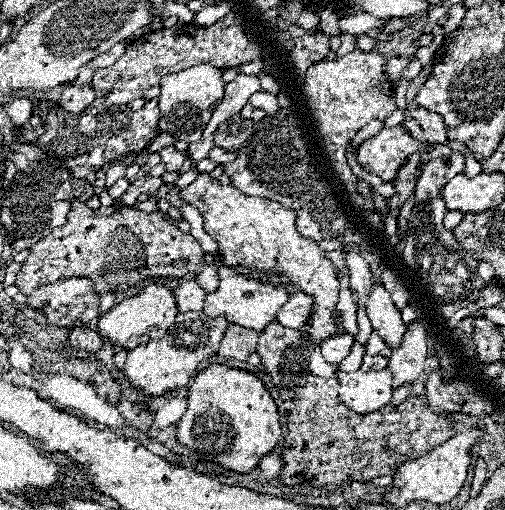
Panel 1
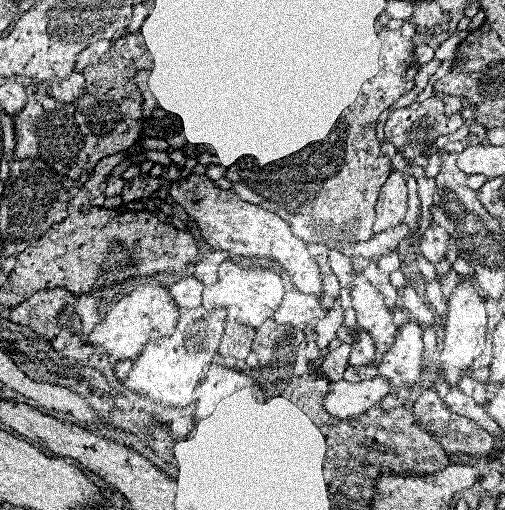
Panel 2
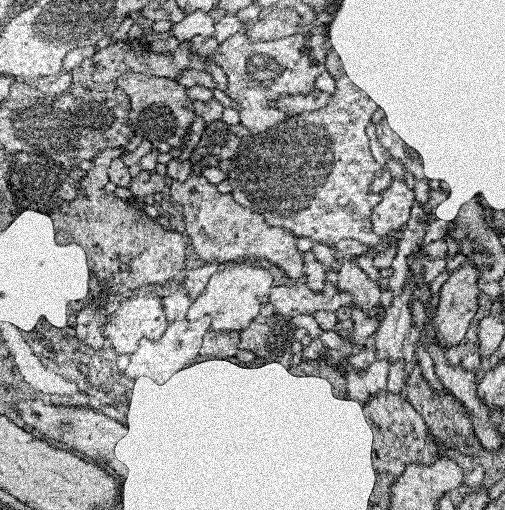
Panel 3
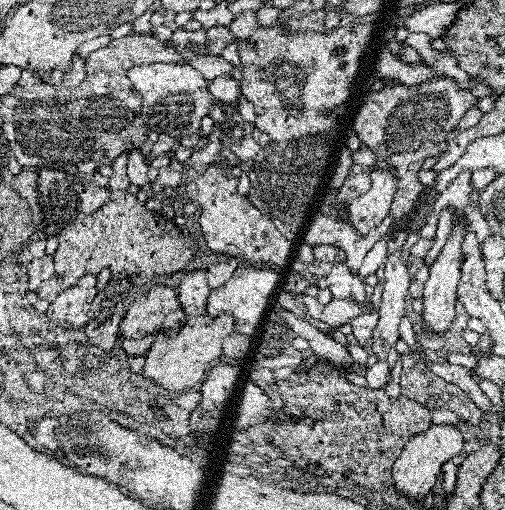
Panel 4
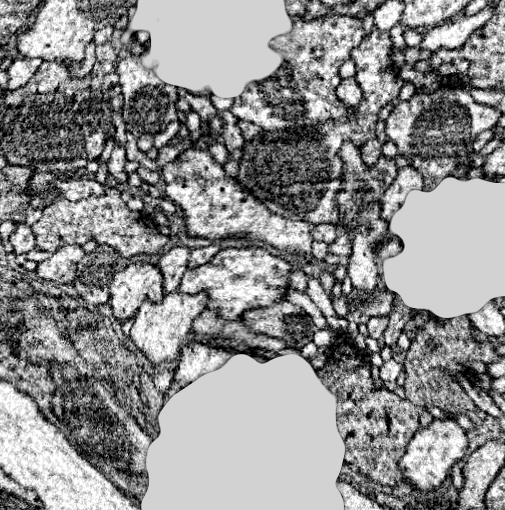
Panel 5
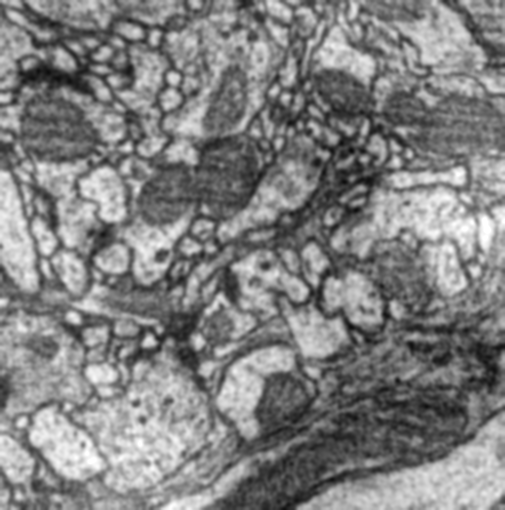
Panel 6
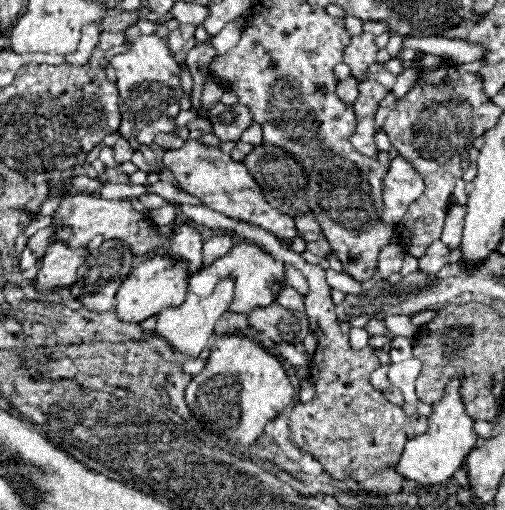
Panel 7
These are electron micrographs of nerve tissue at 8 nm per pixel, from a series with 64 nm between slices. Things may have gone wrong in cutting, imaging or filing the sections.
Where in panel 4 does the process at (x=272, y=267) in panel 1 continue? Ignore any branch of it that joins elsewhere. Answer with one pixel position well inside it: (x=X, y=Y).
(x=234, y=227)

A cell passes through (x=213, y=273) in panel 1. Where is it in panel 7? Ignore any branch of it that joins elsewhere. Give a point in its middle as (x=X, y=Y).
(x=217, y=247)

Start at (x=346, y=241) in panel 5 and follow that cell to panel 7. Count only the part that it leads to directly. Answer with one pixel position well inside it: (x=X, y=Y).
(x=320, y=248)

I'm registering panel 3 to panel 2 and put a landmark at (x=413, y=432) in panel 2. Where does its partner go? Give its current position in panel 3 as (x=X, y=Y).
(x=409, y=430)

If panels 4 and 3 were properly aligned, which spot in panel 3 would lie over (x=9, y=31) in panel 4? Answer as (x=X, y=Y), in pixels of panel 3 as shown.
(x=5, y=36)

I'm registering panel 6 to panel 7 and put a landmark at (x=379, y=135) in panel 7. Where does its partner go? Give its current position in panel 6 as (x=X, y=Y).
(x=130, y=136)

